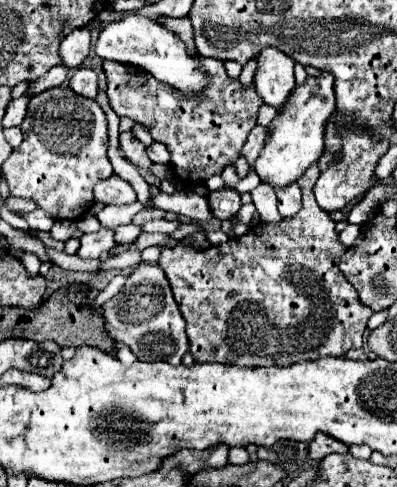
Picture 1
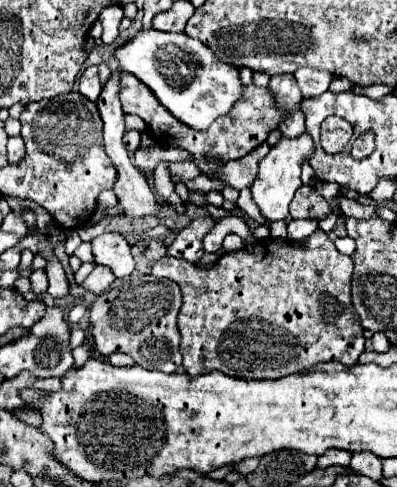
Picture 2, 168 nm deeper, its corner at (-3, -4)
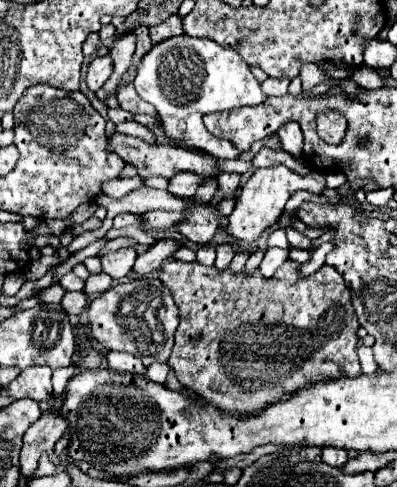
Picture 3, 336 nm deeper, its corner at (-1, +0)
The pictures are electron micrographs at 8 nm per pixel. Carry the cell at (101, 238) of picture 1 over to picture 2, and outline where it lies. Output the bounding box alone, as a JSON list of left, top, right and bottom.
[93,232,135,278]

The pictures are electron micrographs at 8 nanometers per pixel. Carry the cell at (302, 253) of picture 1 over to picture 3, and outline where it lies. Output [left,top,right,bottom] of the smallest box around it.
[159,260,361,412]

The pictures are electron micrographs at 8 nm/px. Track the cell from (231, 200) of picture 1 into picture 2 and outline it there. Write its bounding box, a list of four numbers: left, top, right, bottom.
[167,216,217,264]

